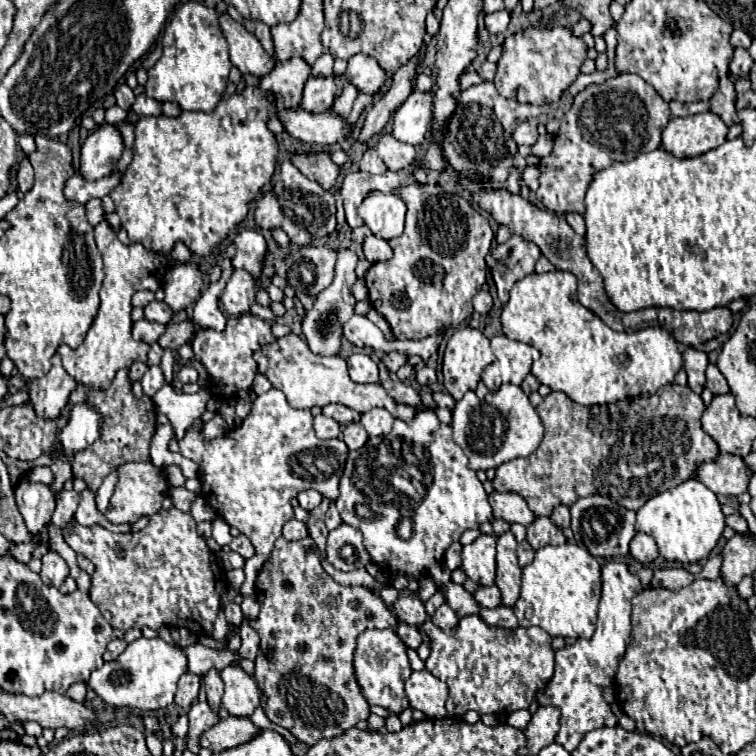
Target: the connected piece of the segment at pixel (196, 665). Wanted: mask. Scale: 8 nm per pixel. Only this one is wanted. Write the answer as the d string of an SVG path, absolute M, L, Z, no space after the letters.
M192 644L188 648L184 648L186 656L188 656L188 670L192 674L200 674L204 676L210 668L226 668L230 666L232 662L240 662L240 654L236 650L214 650L214 648L208 648L204 644Z

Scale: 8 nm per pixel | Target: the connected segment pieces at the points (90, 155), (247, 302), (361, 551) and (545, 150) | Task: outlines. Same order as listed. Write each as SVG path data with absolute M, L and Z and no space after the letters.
M102 124L98 130L94 130L84 146L82 146L82 160L80 170L86 180L98 180L106 174L110 174L124 150L122 134L114 124Z
M270 252L262 260L262 276L260 278L252 276L244 268L232 270L232 276L226 282L226 288L220 296L220 304L226 310L226 314L228 316L248 314L254 300L256 300L260 286L264 286L264 290L270 294L272 302L280 302L284 298L284 292L272 284L274 274L276 274L274 272L274 256Z
M342 522L328 536L328 544L326 544L328 562L342 572L366 568L372 562L372 558L368 556L368 550L364 548L362 540L364 538L360 530Z
M542 132L538 142L532 146L532 154L538 158L544 158L550 154L550 150L552 150L552 136L548 132Z

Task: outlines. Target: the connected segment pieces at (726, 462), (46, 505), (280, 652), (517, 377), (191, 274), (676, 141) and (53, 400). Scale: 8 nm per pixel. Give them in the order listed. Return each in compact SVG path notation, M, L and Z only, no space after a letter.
M718 454L716 460L696 468L696 480L722 496L740 496L746 492L750 476L752 472L748 464L744 464L744 458L734 454Z
M20 482L16 502L30 532L40 532L56 508L56 492L40 482Z
M280 536L274 544L270 560L262 566L256 578L256 600L260 614L256 620L246 620L260 636L260 652L255 659L254 678L262 683L266 695L266 716L290 730L300 742L314 746L320 740L342 736L360 720L368 720L370 704L364 700L354 676L356 636L366 628L396 628L398 620L388 606L372 590L364 586L340 586L322 568L318 548L310 536L300 540L284 540Z
M504 334L494 336L490 344L496 360L482 372L482 382L488 386L490 392L498 390L500 384L506 382L520 384L530 372L534 359L540 357L540 352L533 346L510 340Z
M192 262L172 266L164 276L162 288L166 292L164 302L178 312L192 306L200 298L204 290L204 272Z
M694 114L672 118L662 132L662 148L674 156L700 156L726 142L728 126L714 114Z
M60 354L52 356L52 368L46 376L36 378L30 382L30 402L38 416L42 418L58 418L60 410L64 408L70 392L76 388L76 382L68 372L64 372Z

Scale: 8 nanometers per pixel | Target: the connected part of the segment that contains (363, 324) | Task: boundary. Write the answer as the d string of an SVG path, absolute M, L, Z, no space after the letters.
M354 314L344 324L344 338L358 348L372 348L372 350L382 350L382 352L394 350L394 346L384 338L380 328L372 324L366 316L358 316L358 314Z

